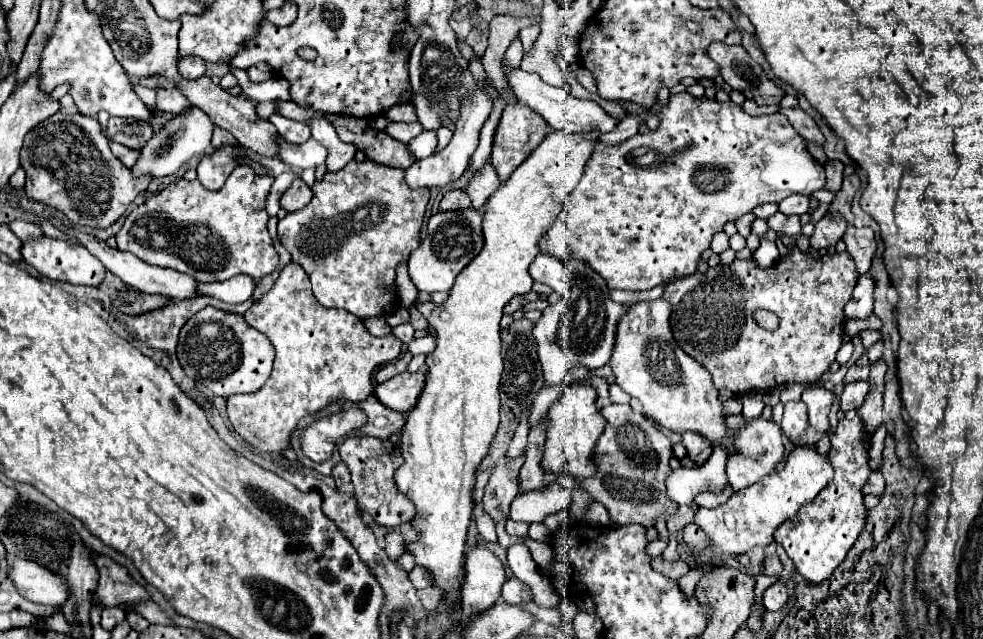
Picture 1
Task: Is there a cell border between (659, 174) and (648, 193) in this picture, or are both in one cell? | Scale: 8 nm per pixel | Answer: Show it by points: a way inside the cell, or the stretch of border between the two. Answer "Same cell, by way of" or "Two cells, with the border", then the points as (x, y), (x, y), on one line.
Same cell, by way of (654, 184)

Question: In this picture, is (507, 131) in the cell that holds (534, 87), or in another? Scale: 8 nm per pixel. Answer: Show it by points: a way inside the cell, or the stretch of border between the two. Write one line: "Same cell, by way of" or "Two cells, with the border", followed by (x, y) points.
Two cells, with the border (519, 103), (536, 112), (538, 116), (541, 116), (541, 119), (548, 123), (549, 130)

